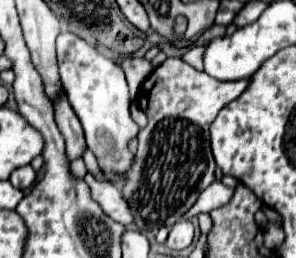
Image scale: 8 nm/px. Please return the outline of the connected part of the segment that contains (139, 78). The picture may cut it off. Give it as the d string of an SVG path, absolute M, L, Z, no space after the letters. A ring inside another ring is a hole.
M125 57L121 59L121 67L125 71L129 89L131 89L131 97L137 97L137 91L141 87L141 83L147 79L149 75L149 61L147 59L137 59L137 57Z

